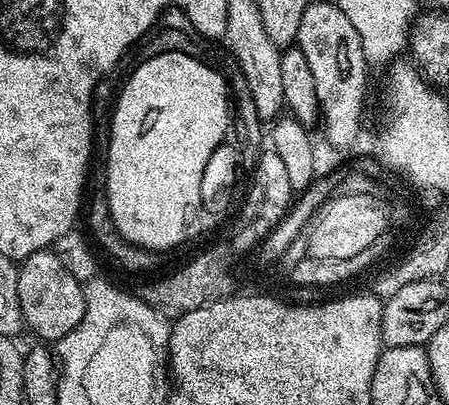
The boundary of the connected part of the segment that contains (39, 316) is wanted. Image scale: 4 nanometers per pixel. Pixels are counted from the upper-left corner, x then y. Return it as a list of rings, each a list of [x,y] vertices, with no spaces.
[[[52,249],[37,251],[36,253],[29,255],[27,259],[21,260],[20,266],[18,267],[18,288],[20,289],[20,307],[22,309],[22,320],[27,328],[31,327],[31,329],[34,330],[40,338],[42,338],[39,340],[50,341],[46,339],[51,339],[51,341],[57,341],[63,339],[63,337],[65,337],[68,333],[72,333],[72,329],[76,329],[76,325],[80,325],[82,323],[82,318],[86,313],[85,286],[75,277],[73,270],[67,267],[65,261],[62,260],[61,255],[56,254],[56,252]]]

